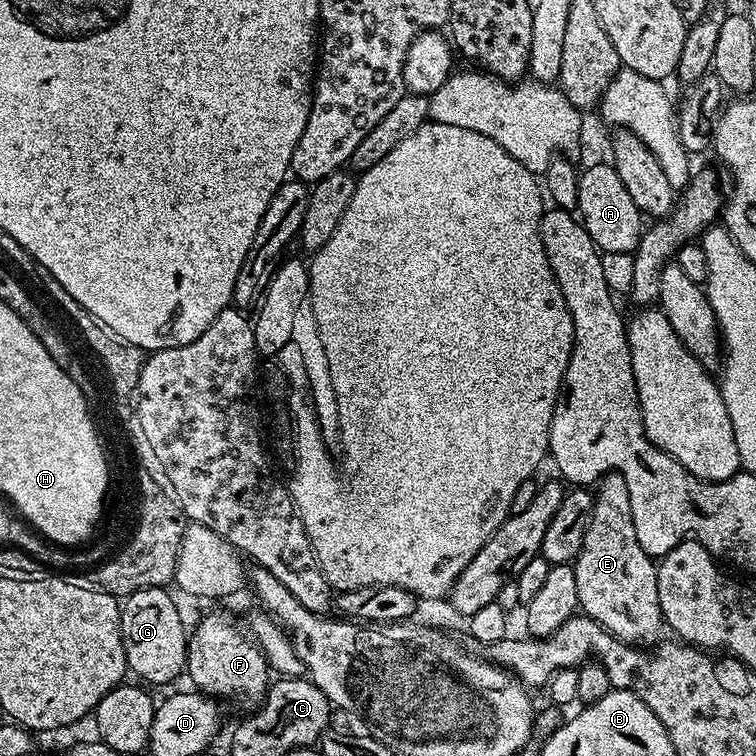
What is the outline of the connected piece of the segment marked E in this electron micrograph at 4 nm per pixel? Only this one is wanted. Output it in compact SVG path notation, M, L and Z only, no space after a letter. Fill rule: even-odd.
M610 472L598 481L594 488L592 517L586 526L586 538L582 550L572 564L574 578L578 581L579 611L597 620L601 626L620 640L637 646L652 646L657 643L660 628L665 627L664 615L658 602L657 561L651 560L649 549L638 542L634 530L634 514L630 510L630 490L626 490L626 478L620 472Z

